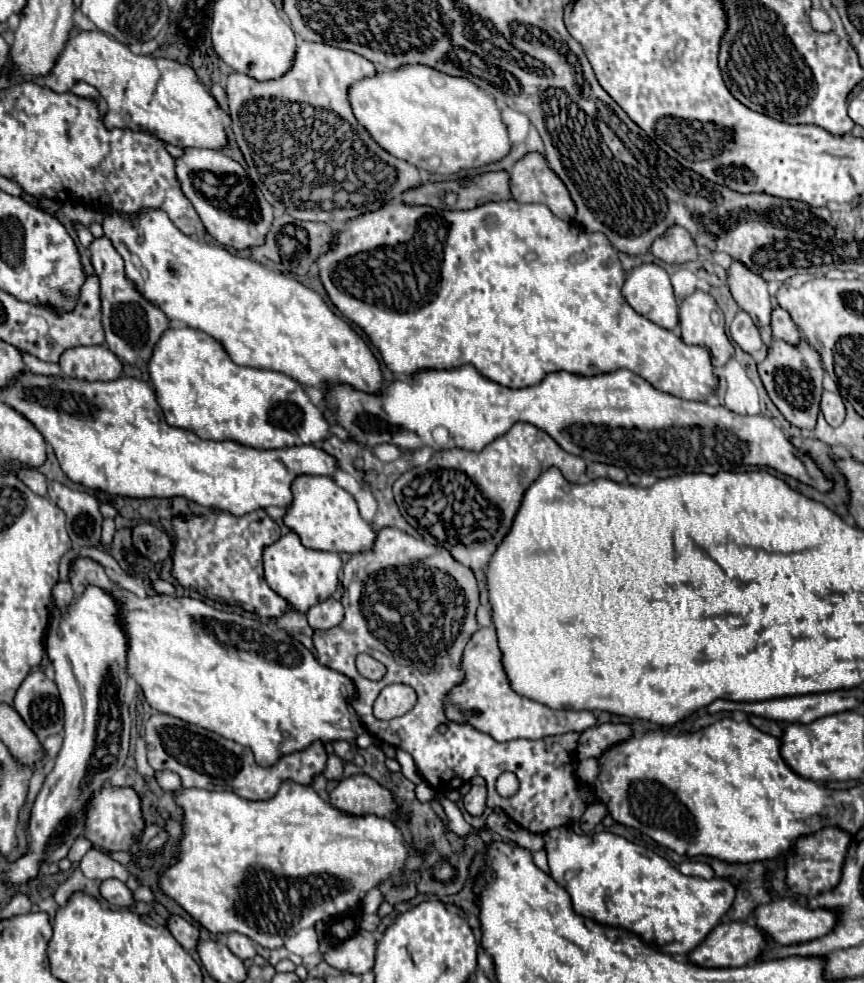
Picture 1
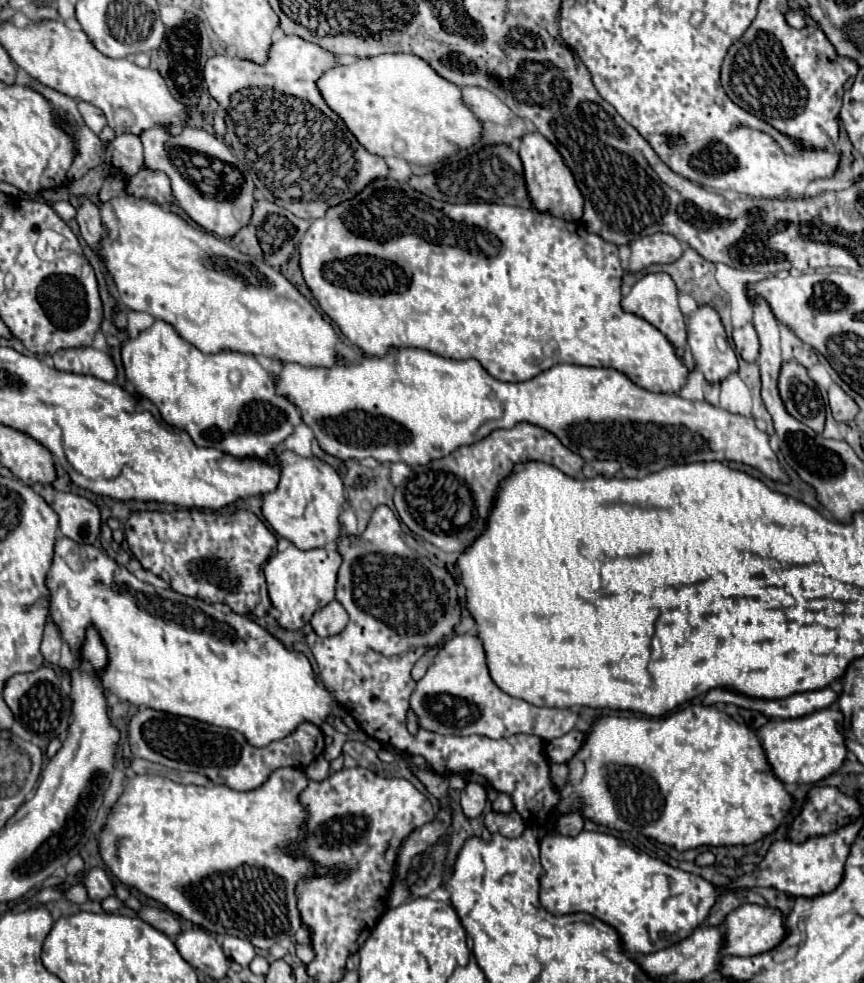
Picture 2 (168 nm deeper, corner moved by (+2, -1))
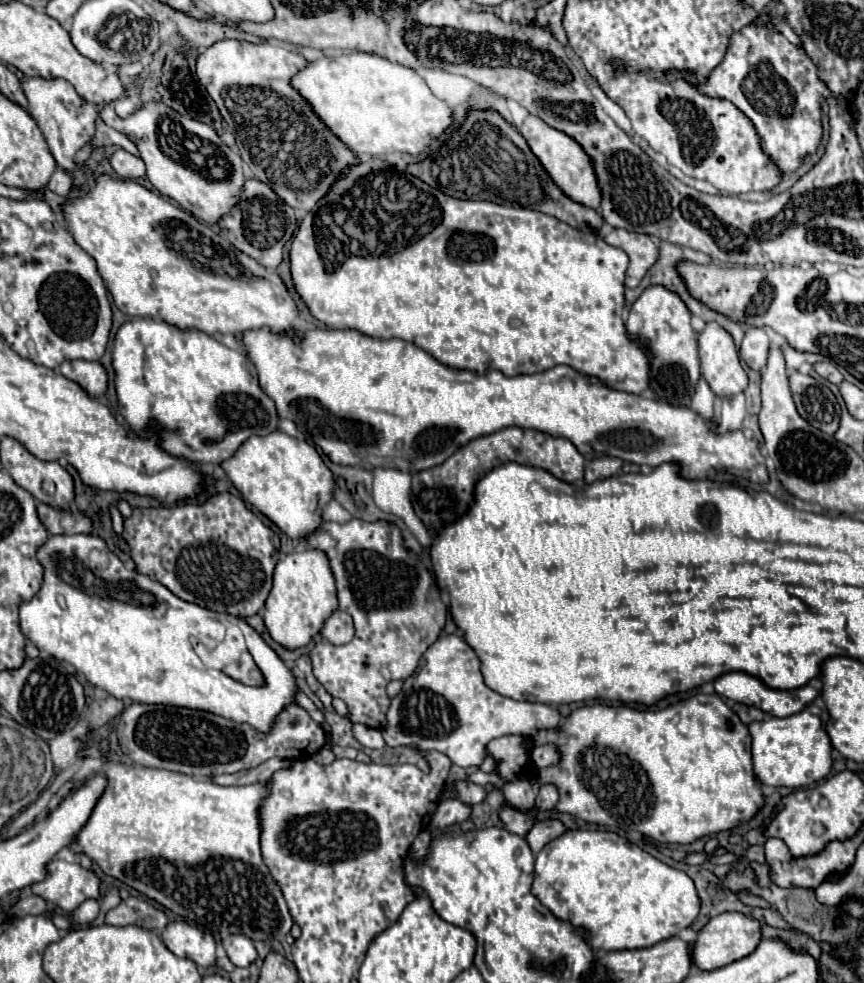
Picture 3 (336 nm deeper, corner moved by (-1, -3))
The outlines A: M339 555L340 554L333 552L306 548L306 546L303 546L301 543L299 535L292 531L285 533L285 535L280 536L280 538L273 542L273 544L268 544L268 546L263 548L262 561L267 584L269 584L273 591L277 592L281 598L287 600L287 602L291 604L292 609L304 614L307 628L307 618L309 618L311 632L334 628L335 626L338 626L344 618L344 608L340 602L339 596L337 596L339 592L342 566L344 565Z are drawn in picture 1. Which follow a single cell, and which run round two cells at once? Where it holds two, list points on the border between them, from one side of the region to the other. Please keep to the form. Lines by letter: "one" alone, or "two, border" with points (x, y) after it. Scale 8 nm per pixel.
A: two, border (336, 596), (334, 595), (315, 603), (304, 615)

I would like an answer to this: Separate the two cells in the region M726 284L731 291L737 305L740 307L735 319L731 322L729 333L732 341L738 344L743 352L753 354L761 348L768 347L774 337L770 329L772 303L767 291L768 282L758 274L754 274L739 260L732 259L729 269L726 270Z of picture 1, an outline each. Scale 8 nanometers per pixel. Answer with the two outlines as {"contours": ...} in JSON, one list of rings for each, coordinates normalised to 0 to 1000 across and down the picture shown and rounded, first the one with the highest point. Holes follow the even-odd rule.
{"contours":[[[[847,263],[840,275],[840,289],[856,314],[862,315],[881,337],[884,350],[889,353],[896,343],[891,335],[894,308],[888,296],[889,287],[873,279],[855,264]]],[[[855,314],[850,323],[844,333],[844,339],[847,347],[854,350],[860,358],[872,360],[885,354],[880,335],[862,315]]]]}

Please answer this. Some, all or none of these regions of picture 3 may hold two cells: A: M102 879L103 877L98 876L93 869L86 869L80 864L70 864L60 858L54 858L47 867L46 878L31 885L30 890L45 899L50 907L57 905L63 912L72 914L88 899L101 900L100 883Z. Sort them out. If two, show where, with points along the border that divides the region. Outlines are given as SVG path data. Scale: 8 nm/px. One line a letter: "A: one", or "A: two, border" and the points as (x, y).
A: one

